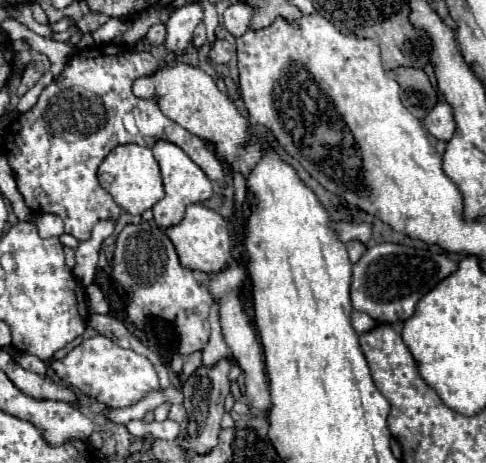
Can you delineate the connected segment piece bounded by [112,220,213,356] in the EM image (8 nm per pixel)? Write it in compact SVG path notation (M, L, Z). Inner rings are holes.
M144 220L140 224L126 226L116 240L112 268L114 268L114 278L128 292L128 320L130 322L142 328L148 316L164 318L172 322L178 330L180 354L190 356L194 352L204 350L210 337L211 329L210 325L206 325L206 321L213 300L209 292L200 286L198 278L194 278L194 272L180 264L176 250L170 238L164 234L164 230ZM196 316L199 320L197 324L186 325L186 318L193 320Z

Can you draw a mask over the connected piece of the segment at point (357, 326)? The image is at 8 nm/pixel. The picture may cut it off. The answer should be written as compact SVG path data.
M352 312L352 326L354 326L354 330L356 332L368 332L370 328L374 328L376 326L376 320L374 318L370 318L368 314L364 314L364 312Z

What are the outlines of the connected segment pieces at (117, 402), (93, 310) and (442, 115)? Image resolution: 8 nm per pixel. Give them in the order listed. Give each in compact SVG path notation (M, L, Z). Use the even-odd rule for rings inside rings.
M102 335L82 340L82 344L78 344L64 358L53 360L51 367L70 388L98 400L108 408L132 406L152 390L160 388L156 368L146 356L120 348L116 342Z
M95 283L86 287L86 296L90 314L110 314L109 304L101 289Z
M440 100L432 112L426 116L424 120L426 124L426 130L438 138L438 140L444 140L448 142L454 132L456 132L456 122L454 122L454 112L452 112L452 106L446 102L446 100Z

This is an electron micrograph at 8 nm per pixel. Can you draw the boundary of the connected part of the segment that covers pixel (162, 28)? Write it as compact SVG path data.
M154 24L150 30L148 30L148 34L146 34L146 40L150 42L150 44L164 44L164 40L166 40L166 24Z

